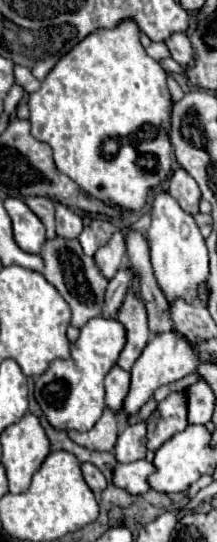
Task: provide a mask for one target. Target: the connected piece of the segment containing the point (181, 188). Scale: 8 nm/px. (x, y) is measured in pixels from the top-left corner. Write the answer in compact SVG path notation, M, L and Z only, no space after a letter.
M183 168L173 170L173 174L169 178L169 194L177 200L177 204L185 212L189 212L189 214L197 214L199 212L201 190L199 190L197 182Z

